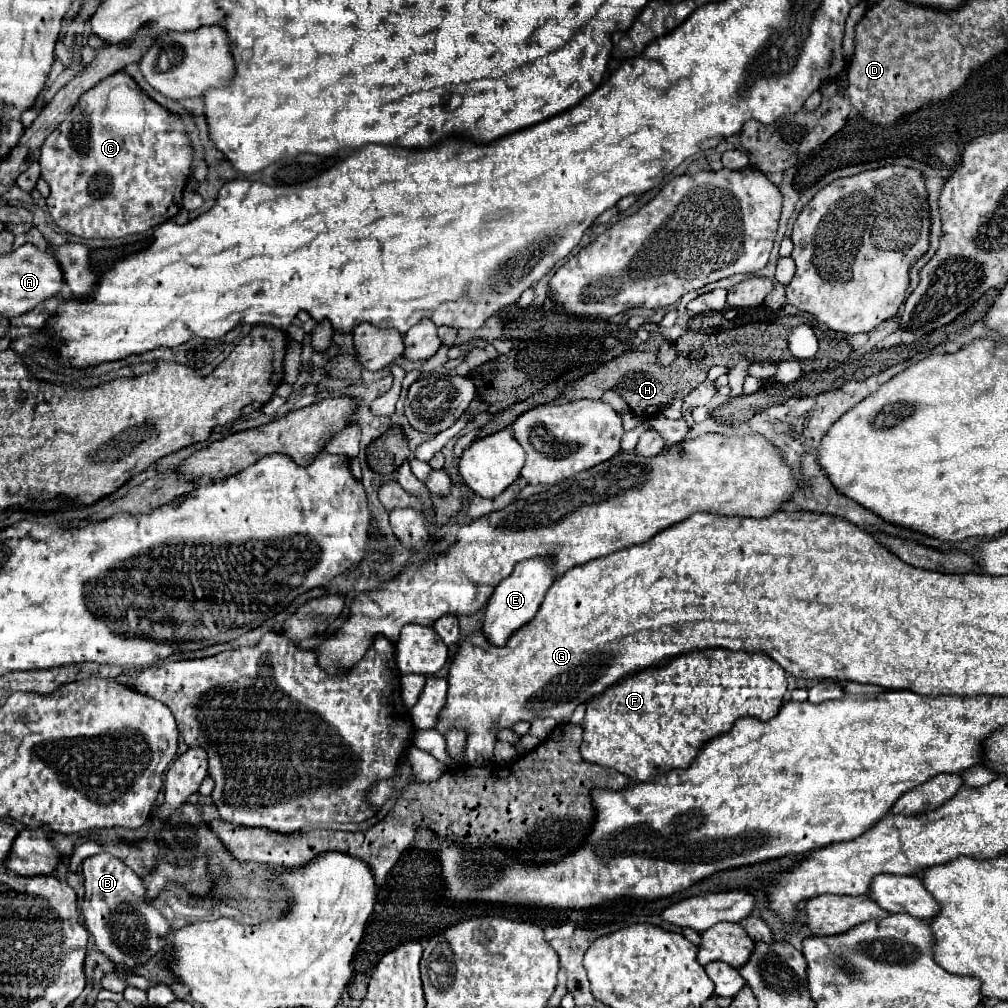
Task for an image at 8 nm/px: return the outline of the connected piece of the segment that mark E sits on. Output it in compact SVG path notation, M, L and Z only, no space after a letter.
M534 557L534 559L526 559L522 563L518 563L512 571L512 575L504 581L500 581L500 585L494 589L490 601L488 601L488 611L486 611L486 619L482 625L482 631L486 633L486 637L494 643L494 645L504 645L508 635L512 635L512 631L516 631L518 627L522 627L524 623L528 623L540 609L546 591L552 587L552 583L556 581L556 573L554 573L554 561L550 561L552 557Z

